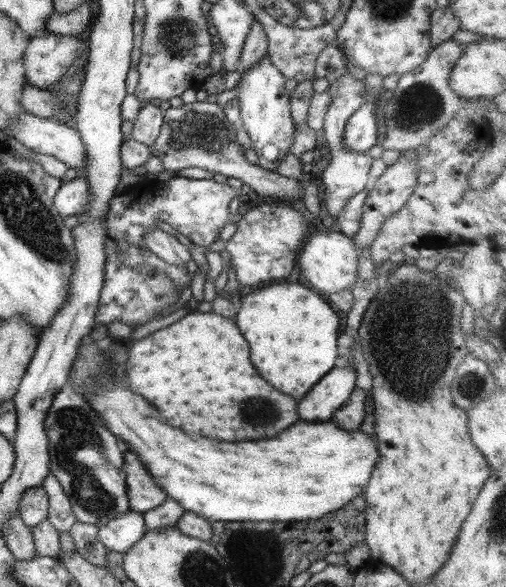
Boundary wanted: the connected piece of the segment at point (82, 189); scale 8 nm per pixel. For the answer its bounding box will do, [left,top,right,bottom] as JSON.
[54,176,89,218]

